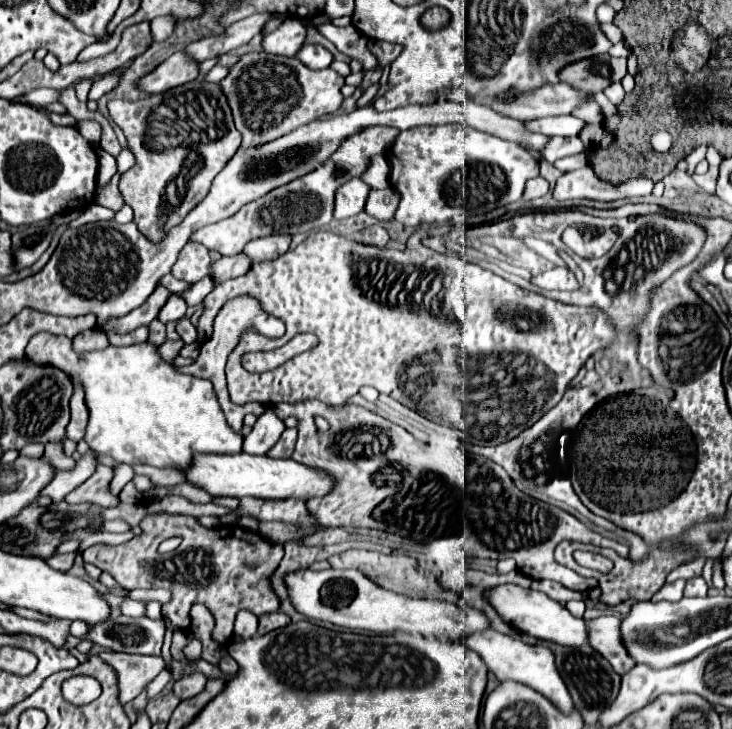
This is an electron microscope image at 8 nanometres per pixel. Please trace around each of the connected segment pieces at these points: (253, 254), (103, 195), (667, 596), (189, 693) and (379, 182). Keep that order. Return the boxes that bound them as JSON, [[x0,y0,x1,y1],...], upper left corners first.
[[243,236,291,264],[97,172,125,212],[651,580,685,602],[173,672,207,701],[359,154,389,188]]

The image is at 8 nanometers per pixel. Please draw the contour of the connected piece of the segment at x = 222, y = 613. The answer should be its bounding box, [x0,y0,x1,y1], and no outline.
[83,514,283,646]

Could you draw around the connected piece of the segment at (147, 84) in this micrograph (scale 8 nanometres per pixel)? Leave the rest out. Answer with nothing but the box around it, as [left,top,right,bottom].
[139,52,199,94]

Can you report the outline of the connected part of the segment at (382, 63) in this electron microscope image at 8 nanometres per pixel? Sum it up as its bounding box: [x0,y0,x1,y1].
[371,40,401,68]

